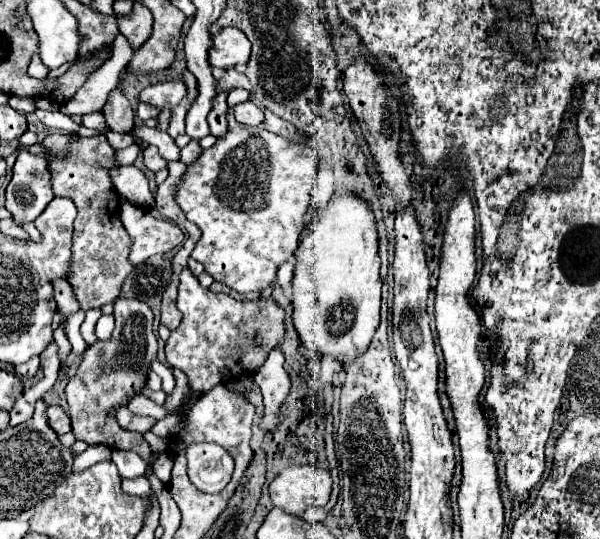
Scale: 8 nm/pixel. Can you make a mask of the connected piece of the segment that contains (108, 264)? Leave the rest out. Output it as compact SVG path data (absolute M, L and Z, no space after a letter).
M54 132L46 136L42 144L50 150L46 160L52 170L54 194L72 198L78 208L78 220L74 220L72 266L66 280L82 310L100 308L120 296L120 286L132 270L132 264L128 262L132 242L120 222L120 200L108 176L108 170L116 166L114 150L104 134L70 140L66 134Z

